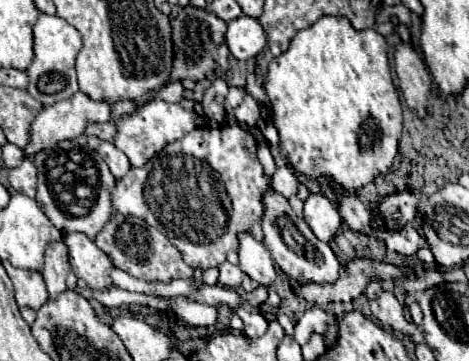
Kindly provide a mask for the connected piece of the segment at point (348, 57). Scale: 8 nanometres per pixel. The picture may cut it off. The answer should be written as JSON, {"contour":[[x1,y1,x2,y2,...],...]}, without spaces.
{"contour":[[321,17,317,23,313,23,307,29,297,31,297,35,291,39,291,45,285,53,281,53,279,57,275,57,269,63,267,75,265,75,265,83,263,83,267,101,271,103,271,115,273,115,273,123,275,129,279,131,281,137,281,153,287,161,287,167,311,181,317,181,321,185,327,183,327,179,339,183,345,189,351,191,359,191,365,185,373,183,379,175,385,175,391,171,393,167,393,159,397,155,397,143,401,139,401,129,403,129,403,115,401,115,401,103,399,103,399,95,397,89,393,85,391,79,391,67,389,67,389,59,387,59,387,43,385,39,375,31,375,29,363,29,357,31,351,27,351,23,347,19,337,19,337,17]]}

